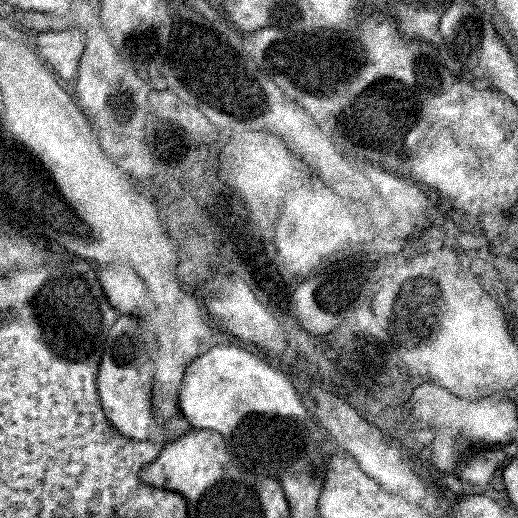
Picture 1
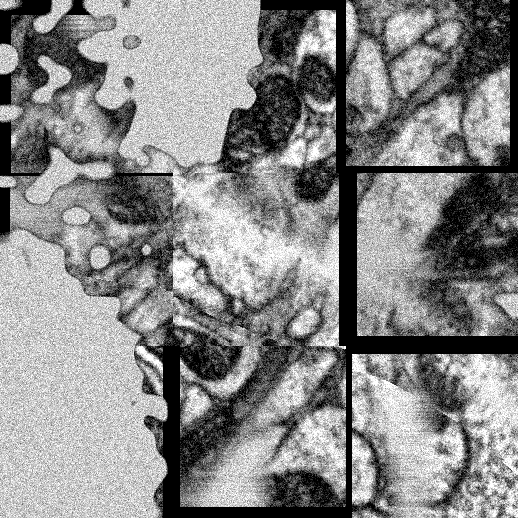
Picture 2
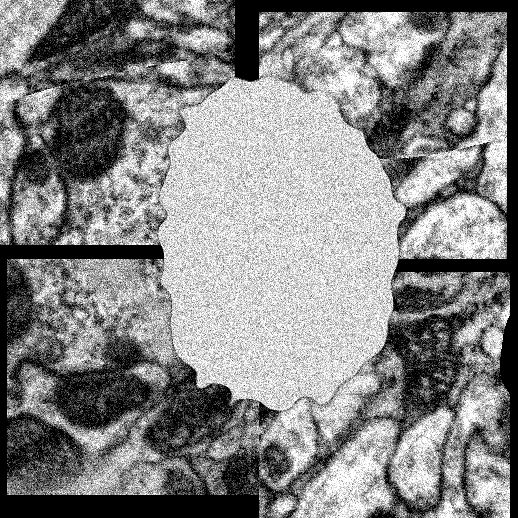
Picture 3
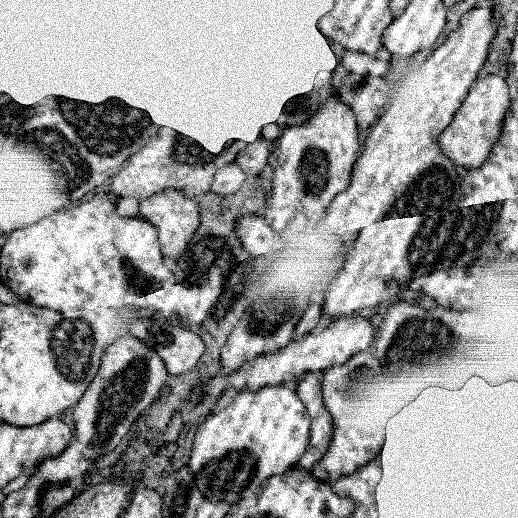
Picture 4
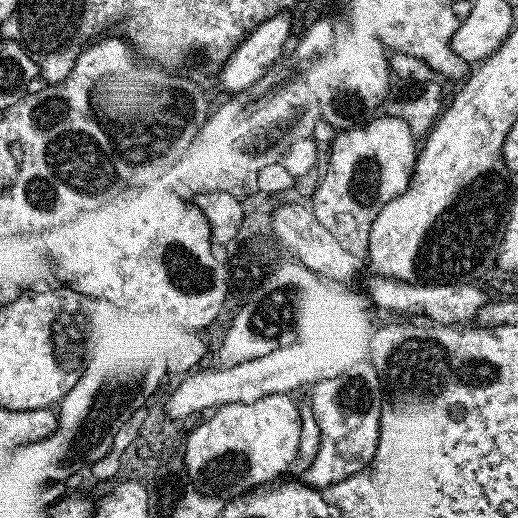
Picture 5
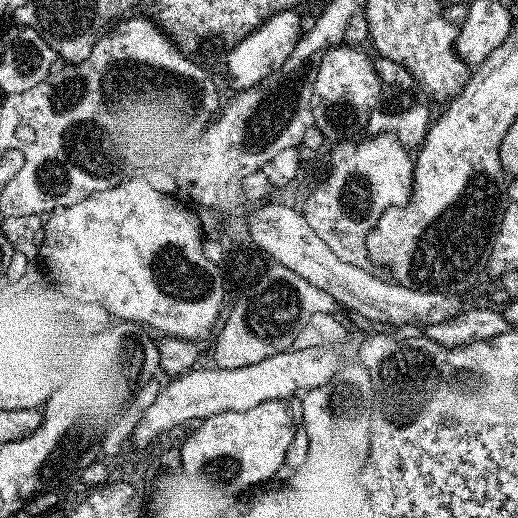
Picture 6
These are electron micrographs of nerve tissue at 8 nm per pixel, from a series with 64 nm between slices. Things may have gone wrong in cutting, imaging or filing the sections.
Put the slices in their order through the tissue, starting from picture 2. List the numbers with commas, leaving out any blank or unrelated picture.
2, 3, 1, 4, 5, 6

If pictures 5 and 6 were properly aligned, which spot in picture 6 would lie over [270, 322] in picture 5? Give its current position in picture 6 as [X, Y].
[261, 328]

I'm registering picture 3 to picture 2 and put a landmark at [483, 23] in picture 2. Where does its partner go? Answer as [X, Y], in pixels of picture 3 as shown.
[413, 370]

